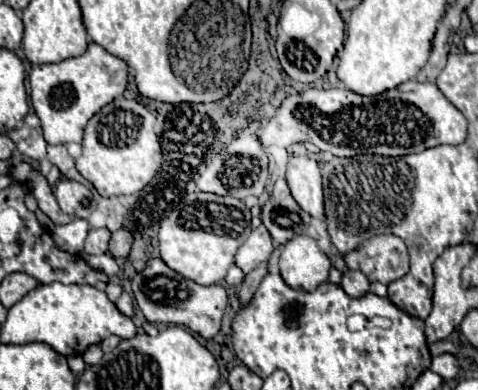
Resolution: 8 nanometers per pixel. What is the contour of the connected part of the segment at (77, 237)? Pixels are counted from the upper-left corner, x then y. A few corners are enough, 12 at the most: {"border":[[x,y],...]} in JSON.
{"border":[[74,218],[52,232],[56,246],[82,254],[88,222]]}

